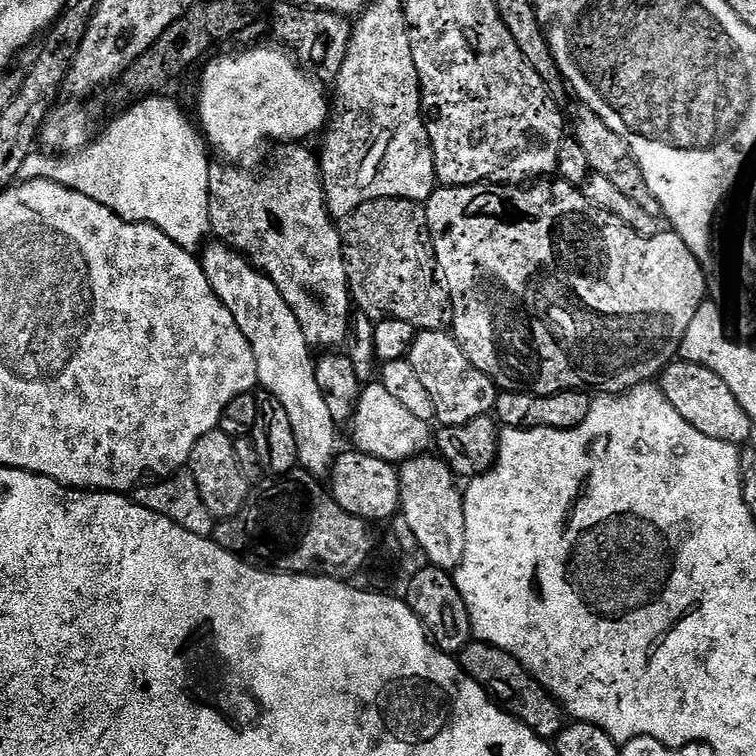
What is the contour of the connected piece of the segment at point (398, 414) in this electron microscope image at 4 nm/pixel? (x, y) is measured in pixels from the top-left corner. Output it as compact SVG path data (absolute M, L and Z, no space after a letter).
M368 382L360 389L360 397L350 421L355 451L365 452L374 458L382 458L389 464L399 465L405 460L421 455L429 447L429 421L414 418L379 382Z

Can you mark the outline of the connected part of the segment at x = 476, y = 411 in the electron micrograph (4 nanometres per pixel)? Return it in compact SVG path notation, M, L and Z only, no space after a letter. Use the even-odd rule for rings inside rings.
M417 331L414 342L406 357L410 366L414 366L418 378L426 385L430 398L434 398L435 423L440 426L462 426L474 422L474 418L487 416L496 407L498 389L496 383L460 349L455 336L447 331Z

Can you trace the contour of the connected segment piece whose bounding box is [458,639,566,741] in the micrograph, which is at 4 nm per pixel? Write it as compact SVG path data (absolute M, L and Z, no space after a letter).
M473 639L472 643L467 644L458 654L458 663L462 671L474 678L474 682L478 682L478 686L482 686L505 712L522 721L543 740L551 741L563 730L566 723L564 709L516 659L506 654L506 650L498 650L498 646L483 644L482 641Z

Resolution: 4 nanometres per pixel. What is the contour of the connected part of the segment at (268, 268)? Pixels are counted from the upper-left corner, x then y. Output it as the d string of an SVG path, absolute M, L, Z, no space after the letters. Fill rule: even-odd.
M308 146L285 147L288 149L265 180L232 162L213 163L211 235L245 256L278 286L278 294L294 310L294 318L298 318L298 326L313 349L332 350L347 341L350 297L342 242L326 206L320 162L313 149L304 147Z

